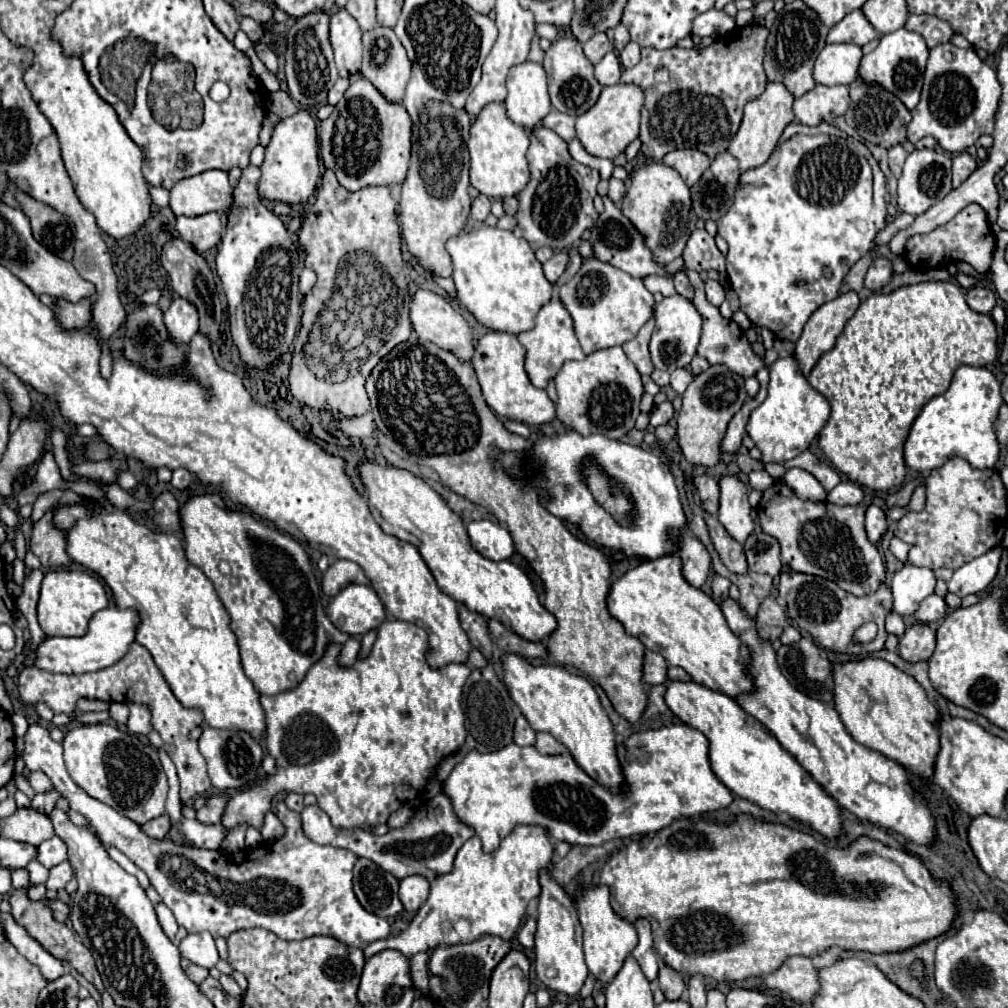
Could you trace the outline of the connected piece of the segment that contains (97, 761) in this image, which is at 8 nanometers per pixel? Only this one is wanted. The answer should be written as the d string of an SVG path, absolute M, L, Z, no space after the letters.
M76 723L68 729L62 745L70 777L90 797L118 809L140 825L166 811L168 779L160 765L158 751L152 745L146 745L138 735L120 731L116 725L108 723Z

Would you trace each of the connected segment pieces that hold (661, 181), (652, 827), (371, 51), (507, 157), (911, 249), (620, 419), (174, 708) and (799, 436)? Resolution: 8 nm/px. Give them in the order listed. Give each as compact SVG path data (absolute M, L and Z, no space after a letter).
M650 163L642 169L638 169L632 175L630 189L626 191L626 197L622 201L622 213L644 233L644 243L648 249L652 249L652 255L660 265L674 261L682 255L684 245L692 233L692 201L690 201L690 189L682 181L682 177L664 163Z
M684 723L632 733L622 745L618 745L618 761L624 775L624 785L618 793L612 793L596 783L584 769L580 769L568 751L560 755L542 755L534 747L510 743L508 747L494 753L470 751L452 769L448 781L444 783L444 793L452 799L458 817L474 827L486 853L496 851L500 841L508 837L518 825L546 827L546 833L552 841L566 841L570 845L602 845L608 839L660 831L682 815L694 817L706 811L728 807L732 803L732 793L710 769L708 739L698 729Z
M376 25L368 33L362 35L364 41L364 55L362 55L362 75L374 83L374 87L390 101L402 101L406 83L410 79L410 61L406 57L404 45L400 45L400 39L396 37L394 29L388 29L384 25Z
M488 103L480 115L472 121L470 139L468 139L468 153L470 153L470 185L476 187L482 195L492 199L512 197L518 195L528 179L528 135L522 125L512 123L506 117L506 109L502 103Z
M972 203L972 205L964 207L960 213L956 213L956 217L952 221L944 223L942 227L936 227L932 233L912 235L906 241L904 259L914 269L946 267L948 261L966 261L978 273L986 273L990 269L994 247L996 247L996 237L986 221L986 213L984 213L984 209L980 209L980 205Z
M622 347L600 349L586 355L582 361L566 361L554 383L558 389L556 417L568 429L584 437L600 433L612 439L622 439L630 429L634 429L636 417L640 415L638 403L644 395L644 387L638 369L628 361Z
M132 643L128 653L114 665L82 675L52 675L40 671L36 667L24 667L18 675L18 691L24 703L46 703L54 713L74 713L78 699L102 699L102 701L140 701L152 709L152 725L164 739L164 749L176 765L180 777L180 797L184 803L188 799L206 793L212 783L208 781L208 771L204 765L204 757L198 751L198 743L188 737L190 729L198 727L204 721L200 709L184 707L176 695L172 693L170 685L166 683L164 675L156 667L150 651L140 643Z
M794 357L778 359L770 367L768 395L760 407L756 407L748 421L748 435L762 451L762 463L786 463L800 453L804 453L820 429L830 417L830 405L824 395L820 395L804 375L798 373L798 363Z

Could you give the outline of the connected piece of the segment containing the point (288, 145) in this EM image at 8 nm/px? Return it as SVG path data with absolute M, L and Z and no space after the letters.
M300 109L296 115L282 119L272 139L266 147L266 159L262 163L260 177L260 197L270 203L286 203L286 205L304 205L316 193L318 181L322 177L322 161L320 161L320 139L318 139L318 121L306 111Z

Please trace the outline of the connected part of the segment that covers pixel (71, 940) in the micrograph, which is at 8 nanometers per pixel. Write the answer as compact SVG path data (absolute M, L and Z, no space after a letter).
M18 889L18 891L14 891L14 893L10 895L10 905L12 905L12 911L10 911L12 917L14 917L22 927L26 927L26 931L28 931L46 951L50 951L50 953L52 953L54 957L58 957L60 961L70 963L74 969L78 969L98 991L104 989L92 953L82 945L80 939L76 939L76 935L74 935L72 929L68 929L64 923L58 923L58 921L52 917L52 911L50 911L42 901L32 903L32 901L26 897L26 889Z

